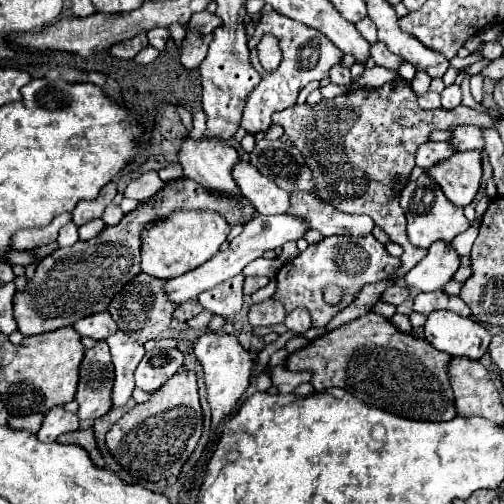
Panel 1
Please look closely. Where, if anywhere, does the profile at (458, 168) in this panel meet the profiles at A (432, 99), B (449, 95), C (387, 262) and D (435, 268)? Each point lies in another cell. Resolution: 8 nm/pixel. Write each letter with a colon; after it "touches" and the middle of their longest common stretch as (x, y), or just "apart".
A: apart
B: apart
C: apart
D: apart

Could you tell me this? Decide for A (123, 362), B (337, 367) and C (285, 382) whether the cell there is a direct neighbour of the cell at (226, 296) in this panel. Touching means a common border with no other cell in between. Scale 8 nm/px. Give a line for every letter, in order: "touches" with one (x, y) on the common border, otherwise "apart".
A: apart
B: apart
C: apart

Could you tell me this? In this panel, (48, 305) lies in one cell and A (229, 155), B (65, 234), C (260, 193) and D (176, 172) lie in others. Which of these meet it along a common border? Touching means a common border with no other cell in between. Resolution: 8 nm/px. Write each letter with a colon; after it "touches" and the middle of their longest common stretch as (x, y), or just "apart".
A: touches (210, 191)
B: touches (70, 245)
C: touches (251, 203)
D: touches (174, 180)

